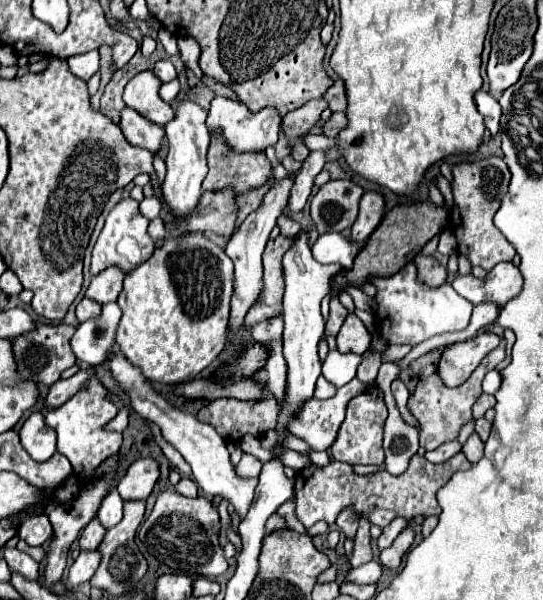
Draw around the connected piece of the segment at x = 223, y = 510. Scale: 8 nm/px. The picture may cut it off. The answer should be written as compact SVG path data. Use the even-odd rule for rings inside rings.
M223 500L223 502L217 506L217 510L219 510L219 514L221 514L219 544L221 544L221 548L225 548L225 544L227 544L227 542L233 543L238 550L239 555L242 550L242 542L239 534L231 528L231 516L229 516L229 512L227 512L227 506L229 506L229 502L227 502L227 500Z

